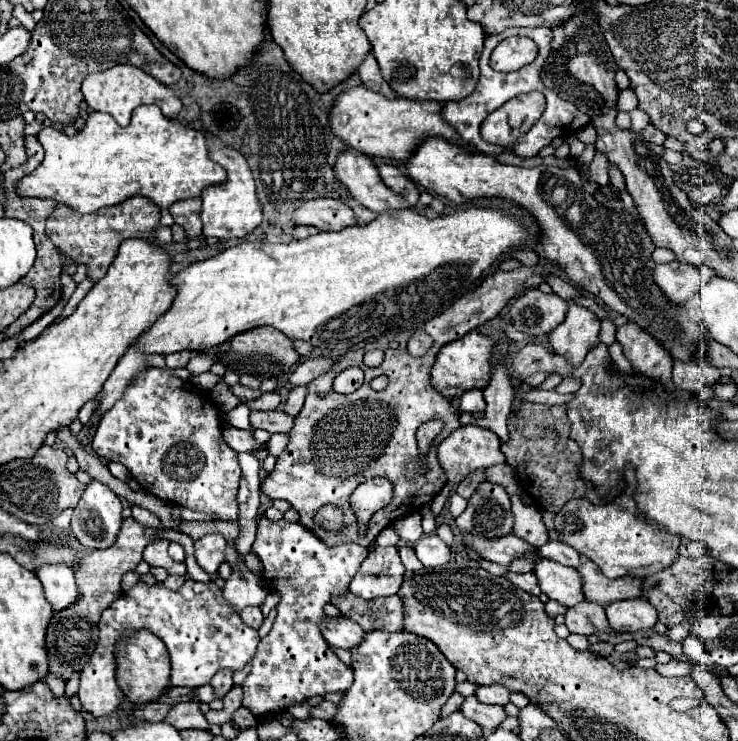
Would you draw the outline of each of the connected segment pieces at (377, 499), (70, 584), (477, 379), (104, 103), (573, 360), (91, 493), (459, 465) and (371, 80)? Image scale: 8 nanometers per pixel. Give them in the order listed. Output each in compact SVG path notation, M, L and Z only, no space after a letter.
M382 477L370 478L354 490L350 500L358 518L360 534L366 532L372 514L392 502L392 490L394 490L394 484Z
M66 562L42 564L40 568L36 568L36 574L38 580L42 582L44 596L54 610L68 608L78 598L74 572Z
M470 330L460 340L448 342L444 348L440 348L434 368L432 368L434 388L438 388L446 398L460 396L462 392L472 390L472 388L484 388L490 382L490 370L492 370L490 360L492 360L494 346L496 342L490 336L482 334L480 330Z
M118 64L106 72L90 74L82 82L82 94L84 94L86 104L92 110L112 114L120 126L128 126L132 110L142 104L156 104L168 118L176 118L182 108L182 102L178 100L178 96L174 94L174 90L170 86L164 86L162 82L154 80L154 76L148 76L146 72L142 72L140 68L130 66L130 64Z
M572 298L566 302L566 318L548 334L548 338L554 352L570 360L570 364L582 364L586 352L598 342L600 320L588 308L578 306Z
M92 480L74 508L72 532L82 546L90 550L108 548L114 544L118 528L122 524L122 502L102 482Z
M468 424L468 426L460 426L458 430L454 430L448 438L444 438L444 440L438 444L438 462L440 462L442 470L444 470L444 474L446 474L448 482L445 483L431 504L435 516L441 513L446 500L450 496L451 490L454 486L458 485L458 482L460 482L462 478L466 478L466 476L468 476L470 472L474 472L474 470L482 470L482 468L490 468L490 466L494 466L494 464L502 464L502 462L506 462L506 458L504 458L504 454L500 452L500 440L498 440L498 436L496 436L494 432L484 430L484 428L480 428L480 426Z
M366 54L366 58L364 58L362 64L358 66L358 76L362 78L364 88L368 88L368 90L372 90L372 92L378 92L378 94L382 94L382 96L386 96L386 98L394 98L394 92L392 92L392 88L382 80L378 62L374 60L372 54Z

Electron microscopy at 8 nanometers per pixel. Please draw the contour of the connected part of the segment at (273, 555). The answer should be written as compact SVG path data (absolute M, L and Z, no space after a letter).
M262 518L258 522L258 534L252 544L252 550L264 566L262 580L268 584L270 590L280 594L280 602L276 606L278 616L274 620L274 626L268 636L260 640L258 650L252 658L252 670L242 684L242 706L248 708L256 718L262 718L276 716L294 704L306 702L316 694L324 696L326 692L346 692L354 682L354 672L334 654L330 644L324 640L320 626L326 620L324 606L330 604L334 596L342 596L348 592L348 584L360 568L362 560L368 556L368 548L360 544L340 544L330 548L324 546L318 538L314 538L312 532L306 532L306 528L302 528L298 522L288 522L284 518L270 522L268 518Z

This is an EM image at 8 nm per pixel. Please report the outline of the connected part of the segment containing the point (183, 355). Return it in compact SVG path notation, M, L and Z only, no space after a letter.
M188 350L172 352L172 354L164 356L164 358L166 358L166 366L168 366L168 368L184 368L186 362L190 360L190 352L188 352Z

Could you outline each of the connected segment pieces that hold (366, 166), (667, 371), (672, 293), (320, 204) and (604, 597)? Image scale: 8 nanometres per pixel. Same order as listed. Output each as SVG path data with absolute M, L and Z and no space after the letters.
M346 148L338 154L332 170L336 180L348 188L352 198L376 214L406 206L402 196L390 192L390 188L382 184L378 170L372 166L370 156L366 154L354 154L352 148Z
M628 322L618 328L616 340L624 346L626 358L632 362L634 372L644 374L648 378L660 380L664 386L672 384L672 356L670 352L650 336L644 328L634 322Z
M676 260L654 266L654 282L672 304L682 304L690 300L690 296L696 296L698 288L712 276L716 274L710 272L710 268L694 268L692 264Z
M314 198L306 200L292 214L294 224L310 224L318 230L342 230L346 226L358 224L354 212L340 200Z
M584 562L578 568L578 574L582 578L582 592L584 598L596 604L610 604L616 600L628 600L628 598L636 598L640 592L640 578L616 578L610 580L606 576L602 576L600 568L594 562Z

